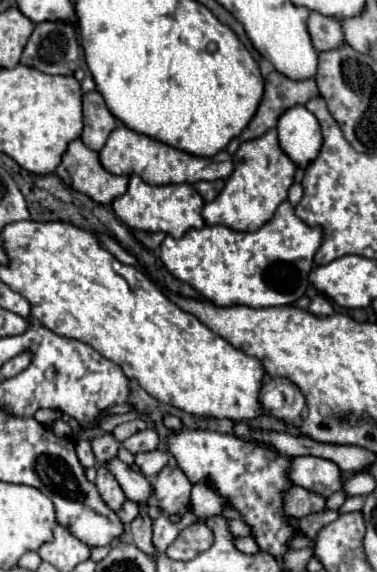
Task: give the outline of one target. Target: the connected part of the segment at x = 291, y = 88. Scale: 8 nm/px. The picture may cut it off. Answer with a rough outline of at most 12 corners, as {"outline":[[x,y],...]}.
{"outline":[[266,76],[264,96],[240,140],[276,128],[292,106],[320,96],[316,80]]}

